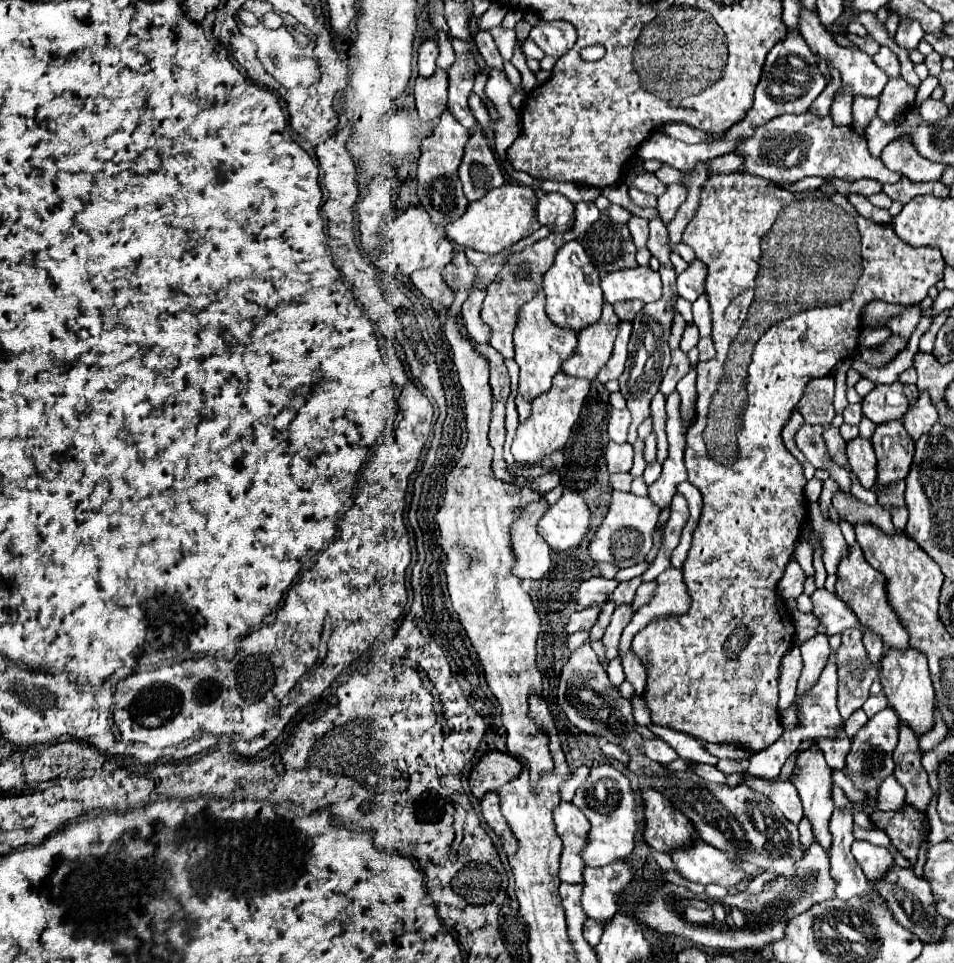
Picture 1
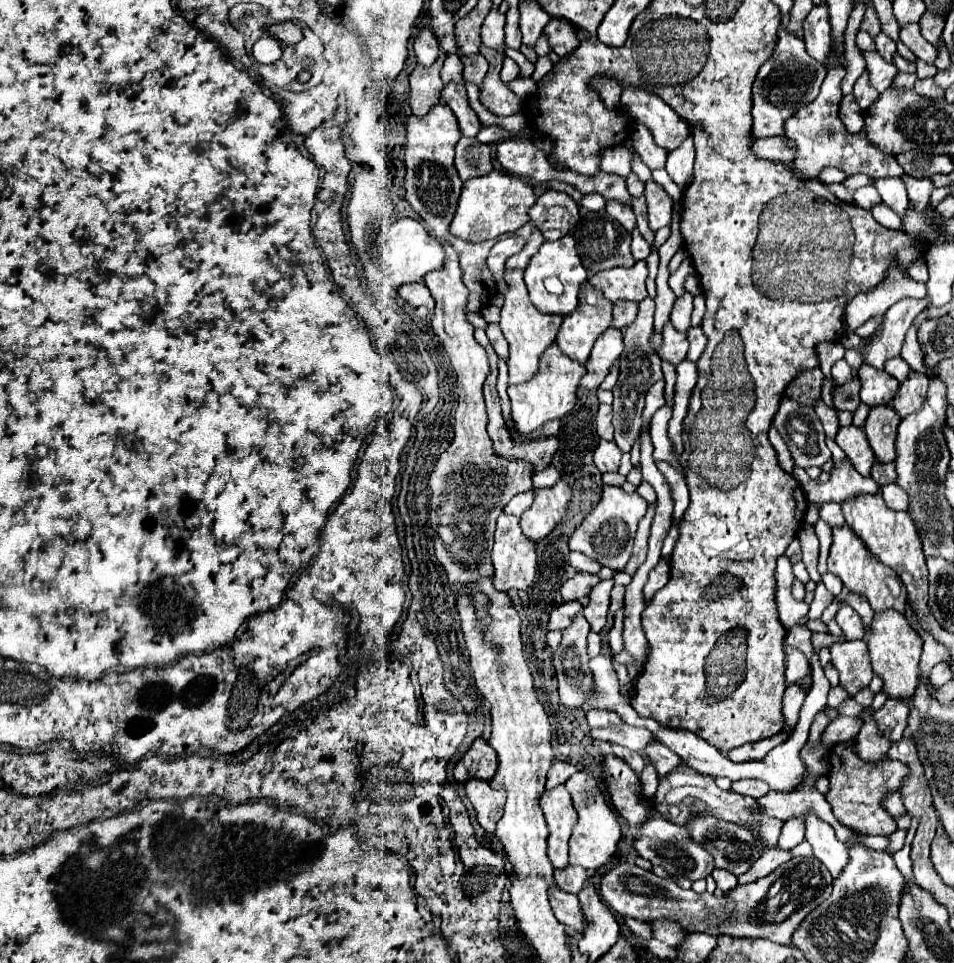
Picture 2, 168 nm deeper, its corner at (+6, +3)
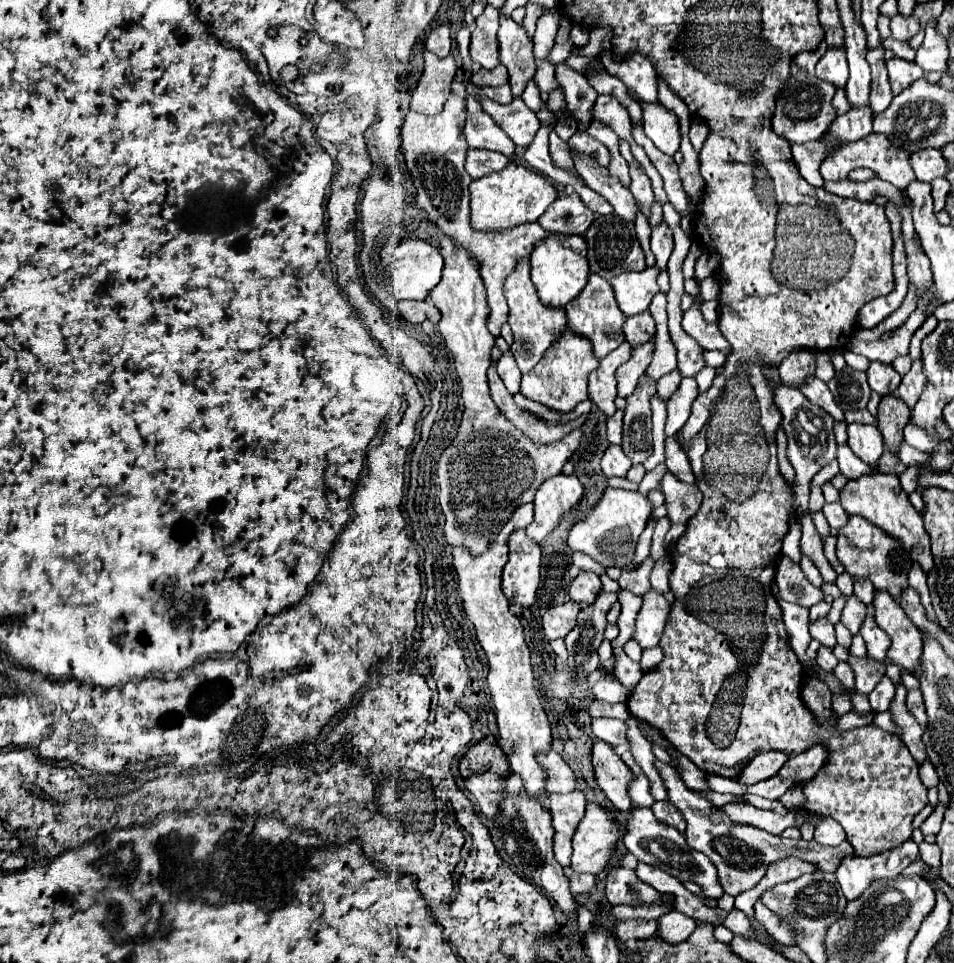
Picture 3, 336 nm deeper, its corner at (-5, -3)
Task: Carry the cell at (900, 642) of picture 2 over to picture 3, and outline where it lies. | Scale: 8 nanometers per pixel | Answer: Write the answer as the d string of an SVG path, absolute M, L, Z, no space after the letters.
M875 592L873 606L879 628L891 638L887 660L901 670L917 674L919 656L923 654L923 634L887 592Z

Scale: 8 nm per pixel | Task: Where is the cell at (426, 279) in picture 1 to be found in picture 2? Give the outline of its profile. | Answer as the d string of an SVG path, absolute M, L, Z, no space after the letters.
M414 282L414 284L404 284L404 286L400 286L400 288L398 288L398 296L404 298L412 308L426 306L428 310L434 310L432 296L428 294L428 288L424 286L424 282Z

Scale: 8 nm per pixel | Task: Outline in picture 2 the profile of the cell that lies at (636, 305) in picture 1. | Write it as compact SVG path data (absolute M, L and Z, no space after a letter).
M614 302L612 326L618 330L626 330L636 320L636 312L638 312L636 302Z

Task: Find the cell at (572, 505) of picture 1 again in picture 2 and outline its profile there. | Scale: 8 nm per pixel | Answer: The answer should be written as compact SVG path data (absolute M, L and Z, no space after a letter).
M558 480L550 488L534 488L532 492L534 502L520 516L520 528L526 538L536 542L550 534L562 522L562 518L566 518L572 490L568 482Z

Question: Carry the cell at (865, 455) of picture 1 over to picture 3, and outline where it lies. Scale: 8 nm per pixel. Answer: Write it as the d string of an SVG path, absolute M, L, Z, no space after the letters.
M849 424L849 448L869 466L875 466L879 462L879 456L883 454L883 436L877 430L877 426L865 426L865 424Z

